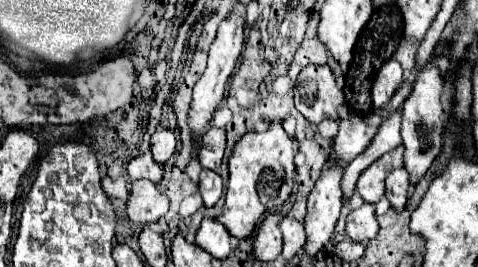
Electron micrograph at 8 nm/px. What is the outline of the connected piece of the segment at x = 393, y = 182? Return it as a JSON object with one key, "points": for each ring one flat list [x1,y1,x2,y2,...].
{"points":[[405,168,393,170,389,172,389,176,385,178,385,196,391,202,393,210,403,210,407,204,407,196,409,196,409,174,405,172]]}

